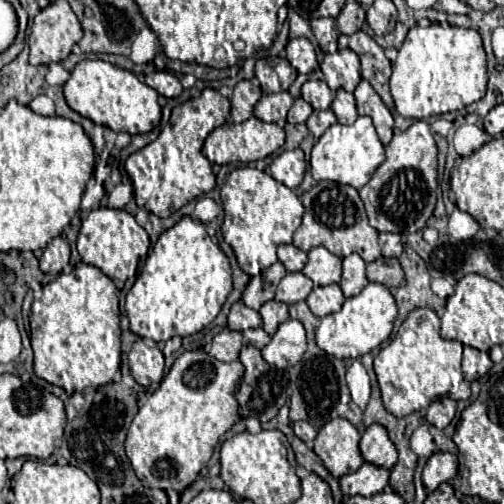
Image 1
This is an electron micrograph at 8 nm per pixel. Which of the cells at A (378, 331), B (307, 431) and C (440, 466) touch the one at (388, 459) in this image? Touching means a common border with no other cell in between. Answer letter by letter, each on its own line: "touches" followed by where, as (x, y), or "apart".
A: apart
B: apart
C: apart

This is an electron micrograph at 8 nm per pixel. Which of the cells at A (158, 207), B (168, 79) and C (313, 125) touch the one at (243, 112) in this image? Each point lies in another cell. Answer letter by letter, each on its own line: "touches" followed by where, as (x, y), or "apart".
A: touches (229, 109)
B: apart
C: apart

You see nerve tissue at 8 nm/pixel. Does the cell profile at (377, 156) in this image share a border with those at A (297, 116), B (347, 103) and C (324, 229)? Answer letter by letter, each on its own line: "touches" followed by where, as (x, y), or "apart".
A: apart
B: touches (348, 124)
C: touches (339, 183)

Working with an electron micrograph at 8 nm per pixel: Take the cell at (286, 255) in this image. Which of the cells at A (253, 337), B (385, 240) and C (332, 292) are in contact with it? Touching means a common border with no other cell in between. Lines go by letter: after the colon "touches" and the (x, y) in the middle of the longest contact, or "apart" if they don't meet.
A: apart
B: apart
C: apart

